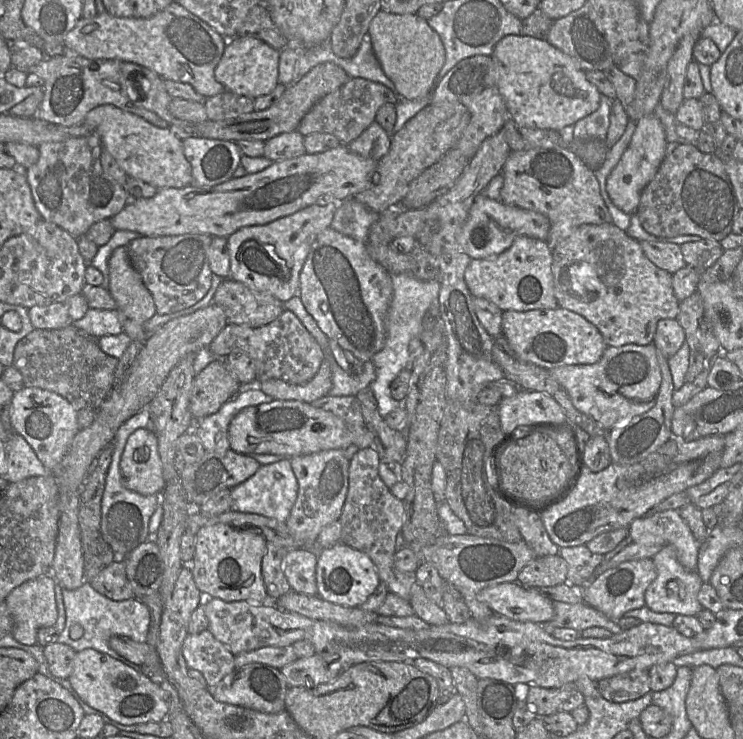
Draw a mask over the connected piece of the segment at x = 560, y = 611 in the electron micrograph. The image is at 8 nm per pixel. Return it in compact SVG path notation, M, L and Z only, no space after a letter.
M554 601L554 616L548 621L556 628L571 628L579 633L590 627L602 627L613 634L619 634L622 629L619 625L606 617L603 613L586 603L570 604Z

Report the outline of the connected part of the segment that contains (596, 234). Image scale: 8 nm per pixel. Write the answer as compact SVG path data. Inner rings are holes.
M605 223L600 225L583 224L577 227L567 238L562 240L552 249L552 274L554 282L554 295L557 299L559 307L571 310L581 315L596 326L607 346L620 347L626 344L636 344L640 346L649 345L653 343L658 322L663 319L676 319L679 313L680 302L674 295L672 274L655 266L645 256L640 242L628 236L625 231L616 227L613 223ZM565 280L575 280L575 286L569 286L569 288L566 288Z

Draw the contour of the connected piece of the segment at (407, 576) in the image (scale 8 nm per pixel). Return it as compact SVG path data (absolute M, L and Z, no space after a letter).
M373 447L359 449L349 461L348 491L339 518L341 524L340 541L365 553L375 565L380 581L387 585L389 591L409 601L411 588L416 583L415 573L402 572L396 568L394 563L396 538L401 531L404 521L404 502L393 496L389 488L380 478L378 472L379 463L379 454Z

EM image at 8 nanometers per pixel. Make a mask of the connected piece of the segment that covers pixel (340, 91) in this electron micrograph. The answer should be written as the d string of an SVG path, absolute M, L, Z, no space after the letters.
M350 77L335 91L321 98L300 121L297 131L303 136L312 133L328 133L348 145L361 135L374 121L378 109L385 103L396 104L397 93L385 85L361 77Z

